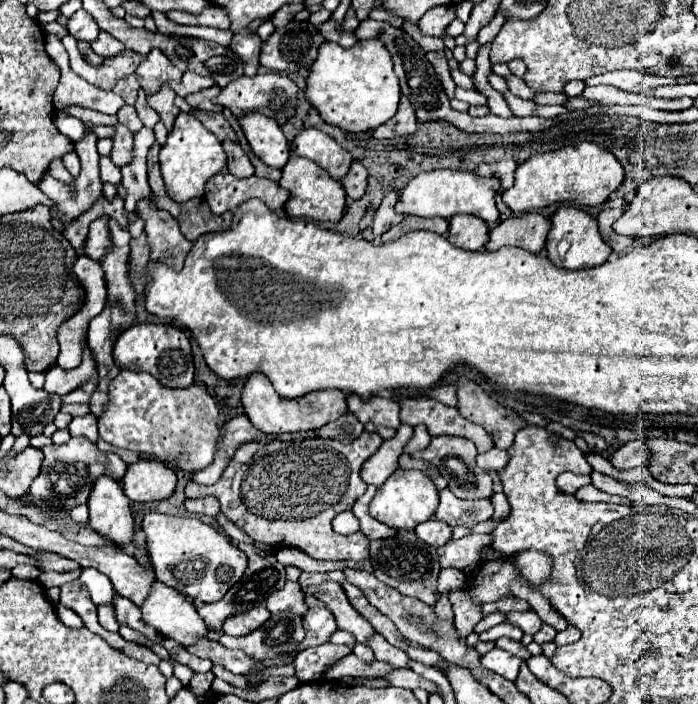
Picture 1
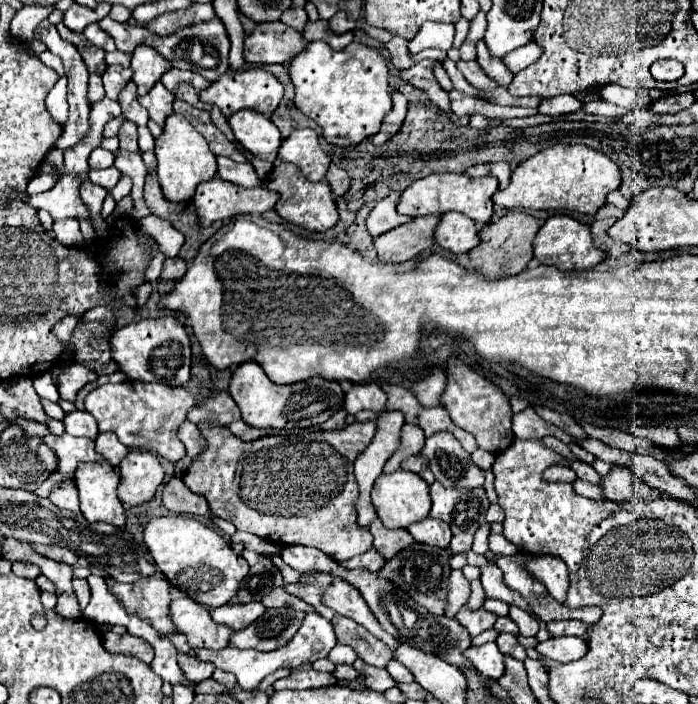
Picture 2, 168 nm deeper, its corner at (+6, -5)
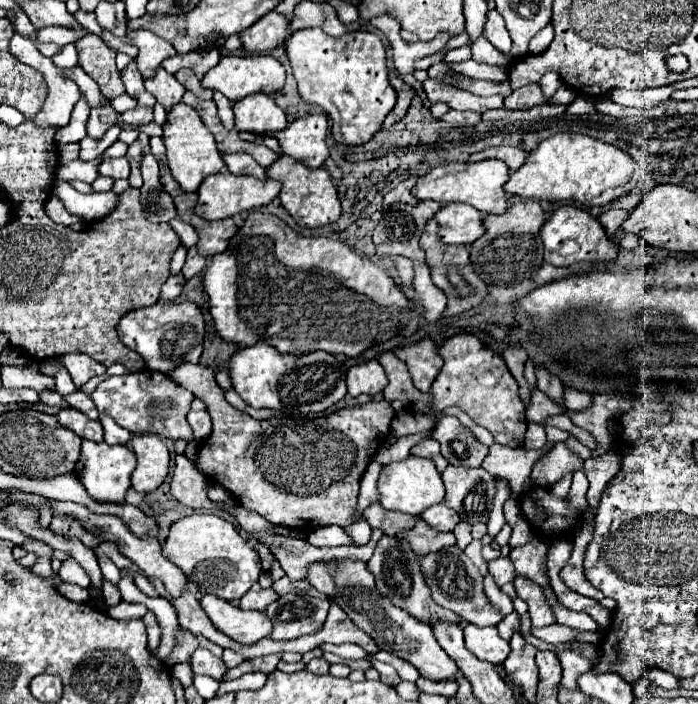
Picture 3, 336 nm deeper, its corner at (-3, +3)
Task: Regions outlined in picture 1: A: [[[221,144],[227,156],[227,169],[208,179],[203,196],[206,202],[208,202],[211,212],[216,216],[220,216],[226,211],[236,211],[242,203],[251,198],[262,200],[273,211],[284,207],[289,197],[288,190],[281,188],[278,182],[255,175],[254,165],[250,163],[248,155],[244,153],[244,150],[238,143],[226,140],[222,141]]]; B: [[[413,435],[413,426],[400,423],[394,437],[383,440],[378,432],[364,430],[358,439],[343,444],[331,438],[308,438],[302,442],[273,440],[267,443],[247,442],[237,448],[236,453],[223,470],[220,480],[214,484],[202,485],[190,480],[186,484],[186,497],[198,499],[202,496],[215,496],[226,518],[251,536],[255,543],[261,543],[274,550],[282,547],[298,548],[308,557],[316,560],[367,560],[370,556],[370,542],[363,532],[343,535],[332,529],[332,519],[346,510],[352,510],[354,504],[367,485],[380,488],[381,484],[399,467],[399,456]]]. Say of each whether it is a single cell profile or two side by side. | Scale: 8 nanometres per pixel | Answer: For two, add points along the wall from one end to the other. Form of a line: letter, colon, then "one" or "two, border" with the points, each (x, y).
A: two, border (225, 170), (237, 177), (254, 175)
B: two, border (383, 440), (360, 466), (359, 476), (367, 484)

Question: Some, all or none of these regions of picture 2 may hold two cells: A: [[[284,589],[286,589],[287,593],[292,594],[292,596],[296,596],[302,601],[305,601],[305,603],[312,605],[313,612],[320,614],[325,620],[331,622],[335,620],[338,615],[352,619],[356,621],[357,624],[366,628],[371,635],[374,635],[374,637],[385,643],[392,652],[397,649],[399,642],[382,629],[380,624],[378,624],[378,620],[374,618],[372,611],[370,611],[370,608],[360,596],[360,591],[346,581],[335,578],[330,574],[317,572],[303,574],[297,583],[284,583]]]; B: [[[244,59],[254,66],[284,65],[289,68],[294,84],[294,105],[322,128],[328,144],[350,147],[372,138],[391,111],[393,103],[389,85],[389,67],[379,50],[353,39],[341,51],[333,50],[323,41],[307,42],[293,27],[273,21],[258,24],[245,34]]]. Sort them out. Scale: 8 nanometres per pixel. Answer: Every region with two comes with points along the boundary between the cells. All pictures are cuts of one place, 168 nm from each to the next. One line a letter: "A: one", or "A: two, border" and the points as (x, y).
A: two, border (335, 578), (324, 589), (322, 600), (338, 614)
B: two, border (307, 42), (306, 48), (288, 67)

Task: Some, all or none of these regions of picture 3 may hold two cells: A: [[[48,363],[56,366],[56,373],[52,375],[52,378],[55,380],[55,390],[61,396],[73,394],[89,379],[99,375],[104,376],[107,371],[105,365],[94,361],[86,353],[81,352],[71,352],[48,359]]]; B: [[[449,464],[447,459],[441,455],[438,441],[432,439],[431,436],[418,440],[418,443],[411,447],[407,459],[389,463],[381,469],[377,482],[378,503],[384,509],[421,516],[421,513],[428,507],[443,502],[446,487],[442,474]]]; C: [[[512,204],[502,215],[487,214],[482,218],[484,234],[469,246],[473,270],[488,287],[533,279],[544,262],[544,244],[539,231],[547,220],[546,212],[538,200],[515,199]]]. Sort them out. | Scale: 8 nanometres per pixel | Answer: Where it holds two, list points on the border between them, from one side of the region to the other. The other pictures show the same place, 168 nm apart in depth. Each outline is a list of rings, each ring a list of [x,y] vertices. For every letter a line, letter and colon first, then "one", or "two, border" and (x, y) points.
A: two, border (62, 356), (61, 363), (70, 375), (72, 383), (77, 388)
B: two, border (409, 454), (428, 458), (441, 474)
C: one

